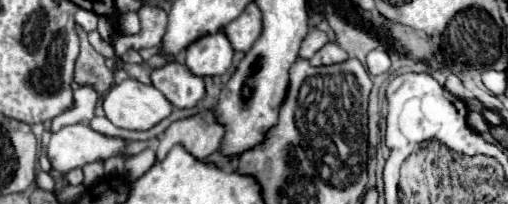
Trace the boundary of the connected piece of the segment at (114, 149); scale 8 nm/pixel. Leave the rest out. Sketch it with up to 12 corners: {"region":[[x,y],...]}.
{"region":[[65,126],[47,148],[59,172],[123,156],[127,140]]}

